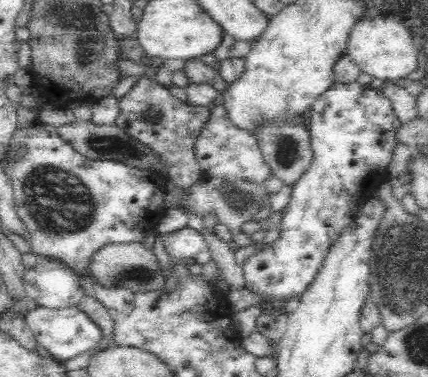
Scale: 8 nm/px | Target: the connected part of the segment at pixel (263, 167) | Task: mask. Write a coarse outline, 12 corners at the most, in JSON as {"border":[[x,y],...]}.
{"border":[[220,104],[195,143],[203,174],[262,186],[272,170],[256,138]]}

